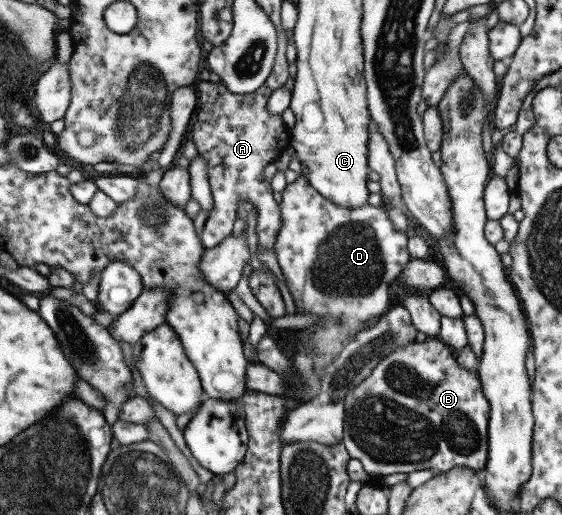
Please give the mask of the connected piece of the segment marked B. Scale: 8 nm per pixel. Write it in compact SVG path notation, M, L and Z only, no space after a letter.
M427 338L424 342L417 344L415 341L408 342L403 348L396 348L390 356L381 358L376 362L374 368L362 383L350 390L344 396L344 420L343 434L341 444L344 446L346 453L349 455L350 462L355 461L361 465L361 468L368 474L376 478L404 472L404 474L416 471L426 470L426 468L436 469L439 472L447 472L452 467L468 467L469 469L479 471L485 467L487 458L487 424L489 404L483 396L483 391L475 370L464 369L457 364L455 352L437 338Z

